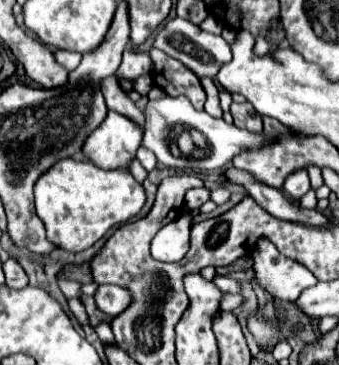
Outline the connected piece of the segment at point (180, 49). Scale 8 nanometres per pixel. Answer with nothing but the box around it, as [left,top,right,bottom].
[153,17,231,79]

